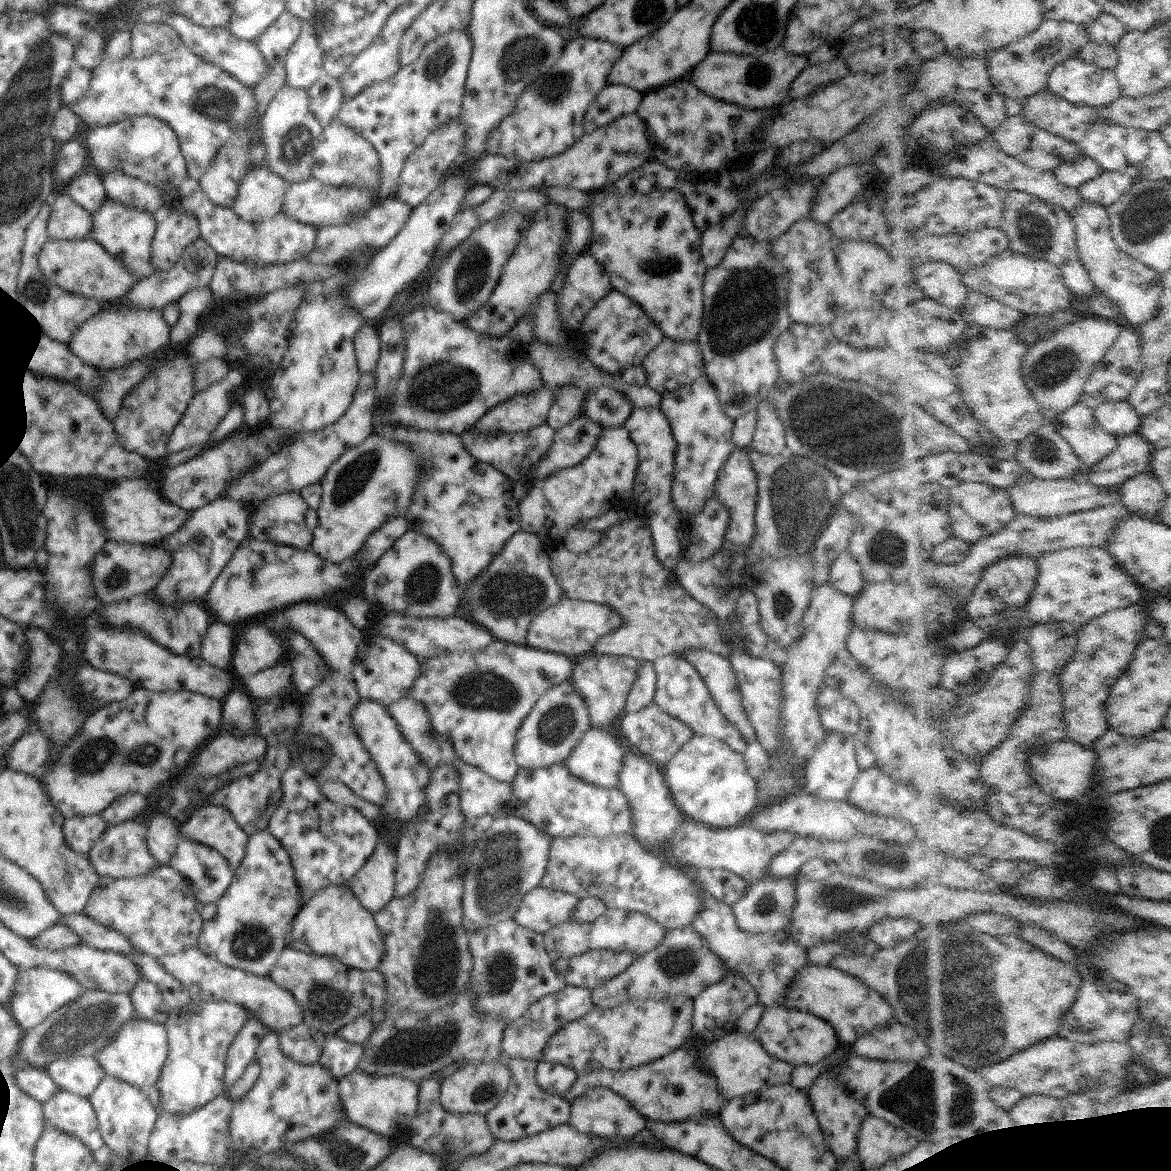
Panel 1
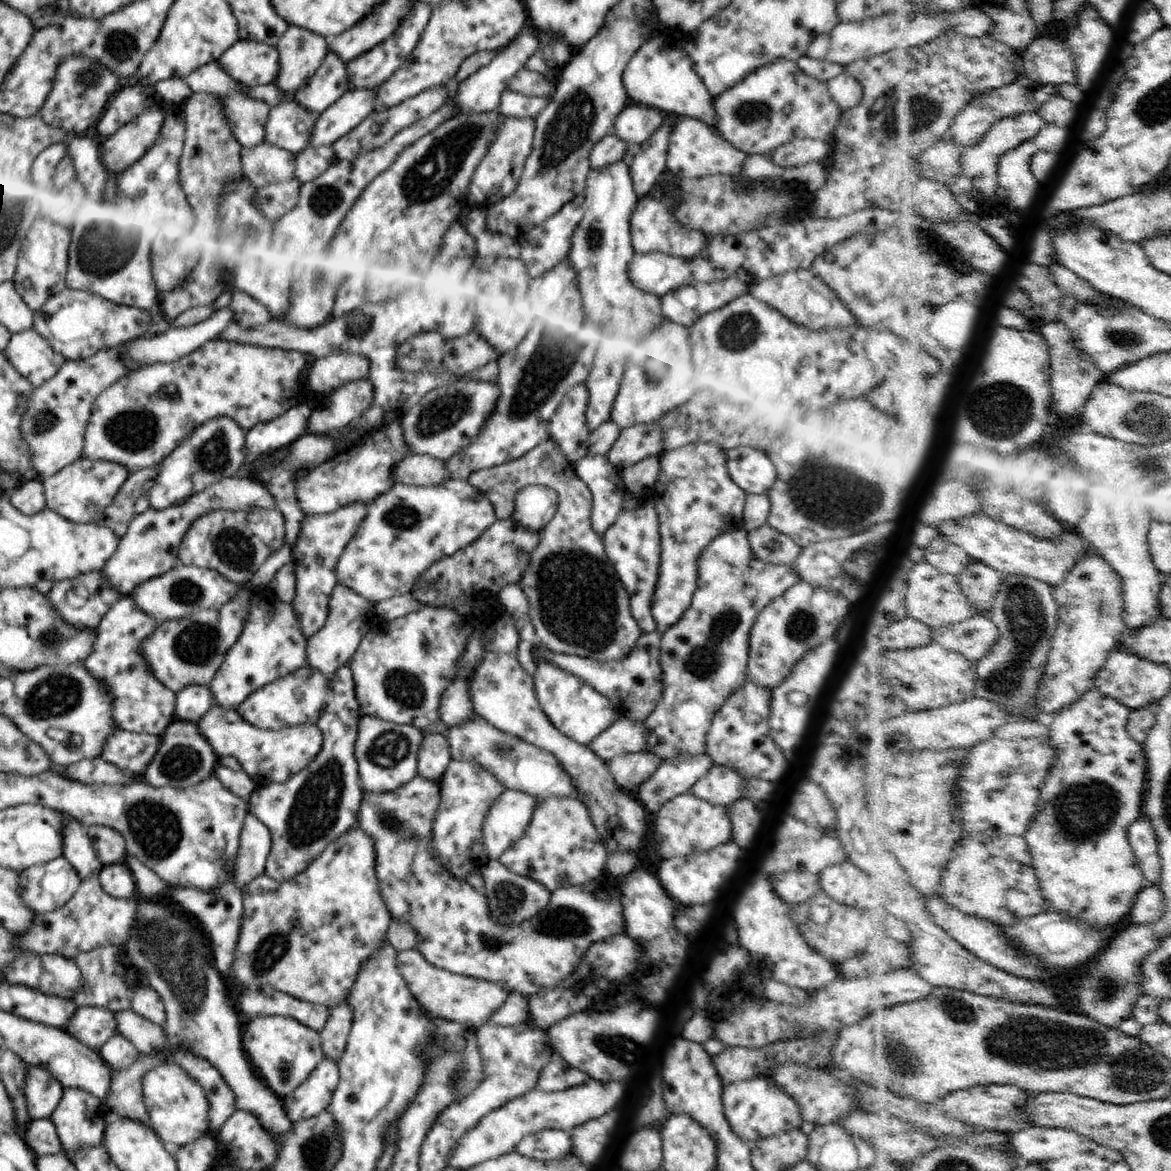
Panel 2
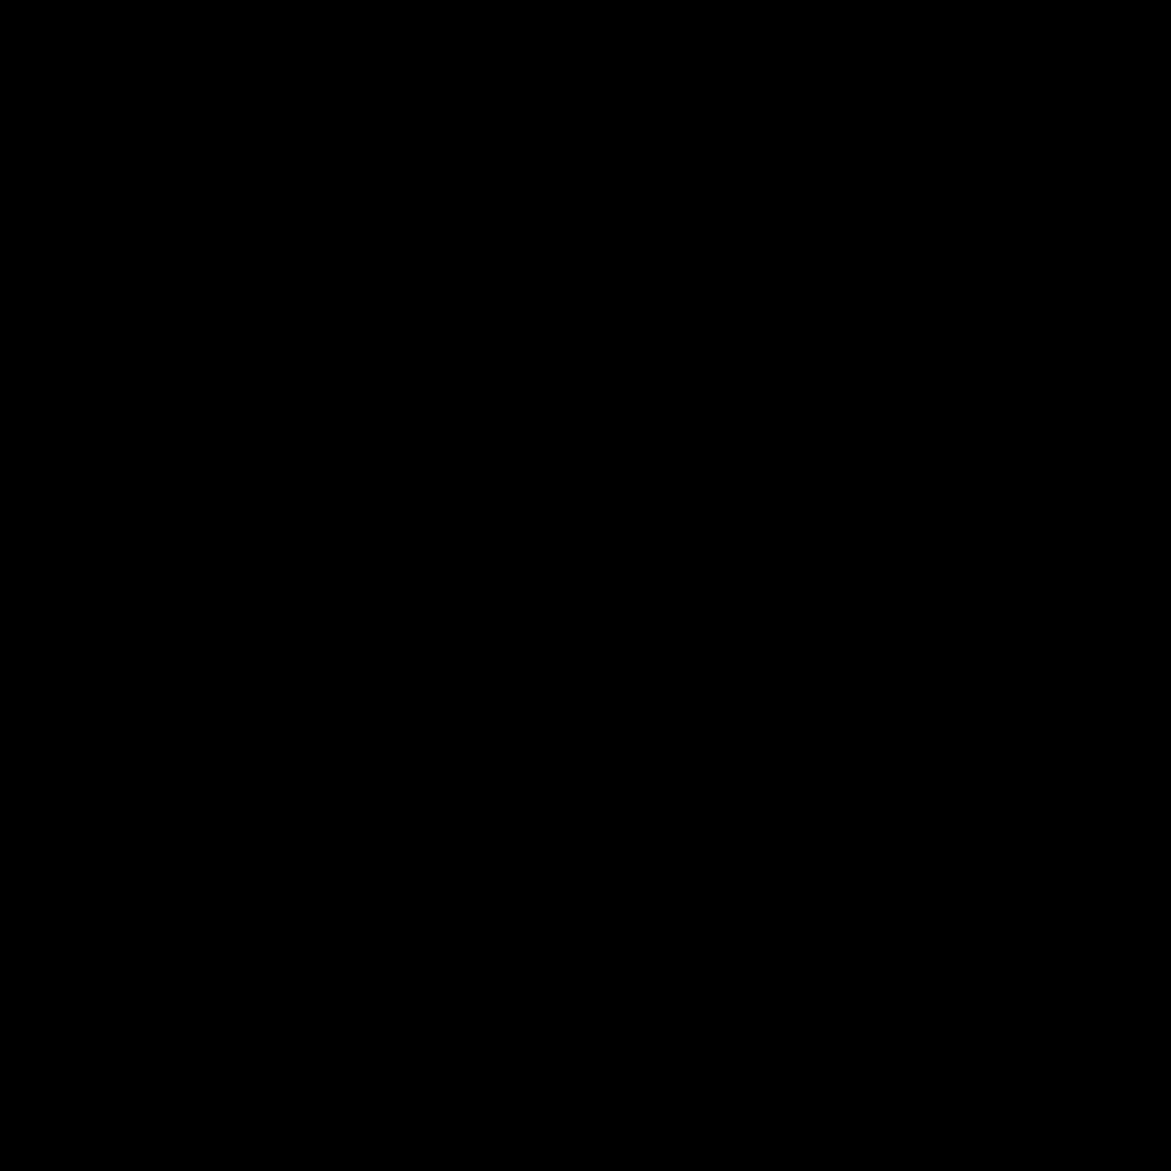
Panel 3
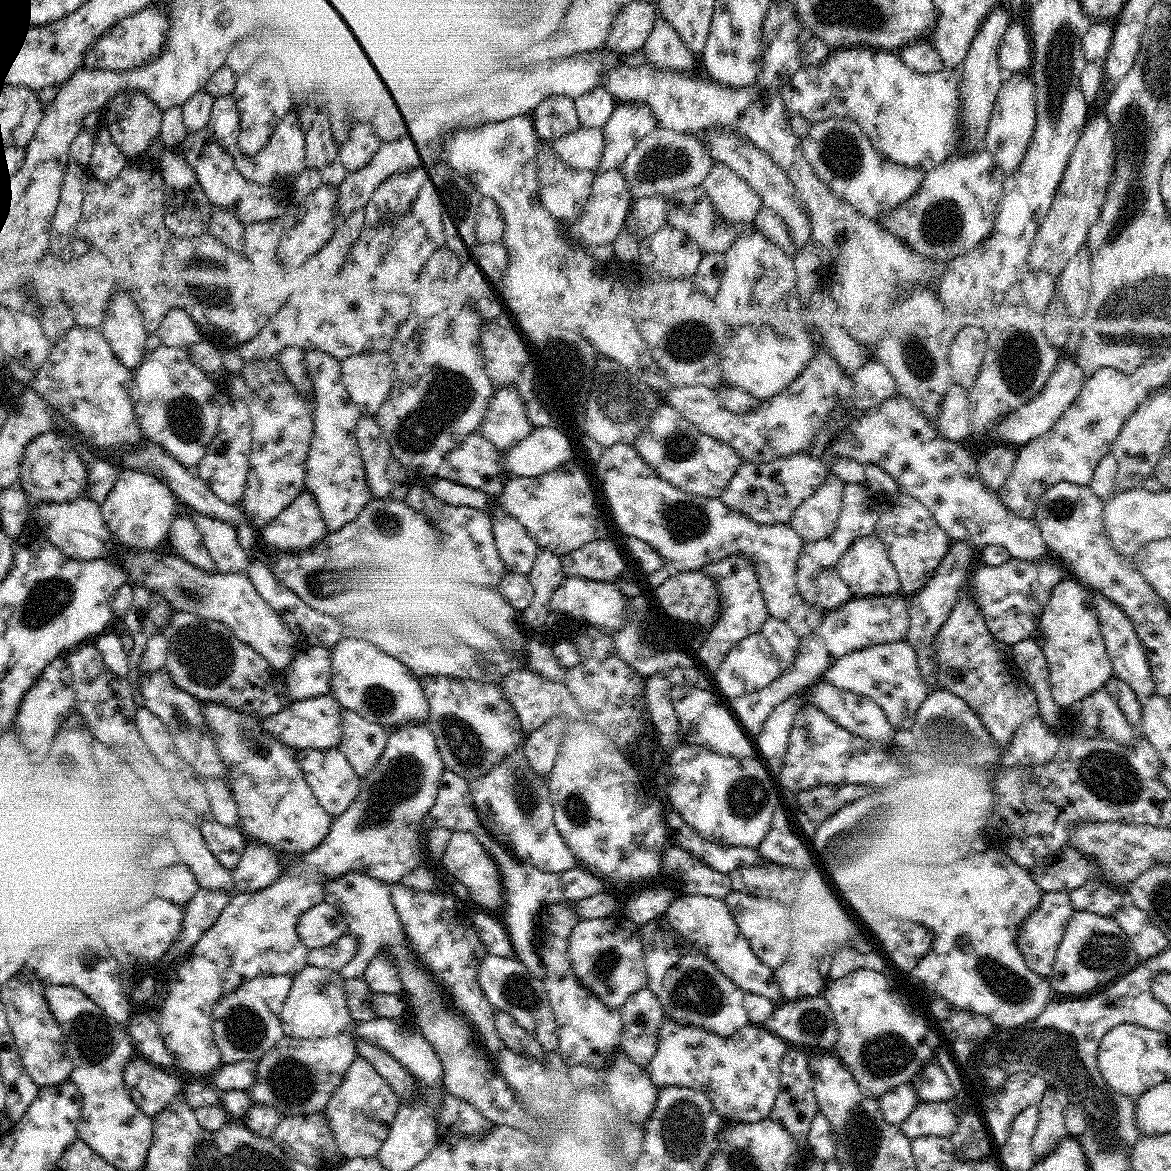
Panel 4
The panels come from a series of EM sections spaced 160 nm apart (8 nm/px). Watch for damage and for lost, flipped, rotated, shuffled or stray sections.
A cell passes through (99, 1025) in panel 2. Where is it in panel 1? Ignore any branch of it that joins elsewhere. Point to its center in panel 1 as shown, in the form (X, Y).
(36, 993)

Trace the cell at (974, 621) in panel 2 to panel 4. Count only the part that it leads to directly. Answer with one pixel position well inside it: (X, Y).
(734, 194)

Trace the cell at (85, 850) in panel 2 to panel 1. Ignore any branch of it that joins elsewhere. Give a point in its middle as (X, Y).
(123, 852)

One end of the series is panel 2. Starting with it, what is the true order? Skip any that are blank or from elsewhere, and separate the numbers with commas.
2, 4, 1

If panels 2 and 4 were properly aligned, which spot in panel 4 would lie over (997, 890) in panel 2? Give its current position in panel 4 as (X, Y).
(972, 207)

